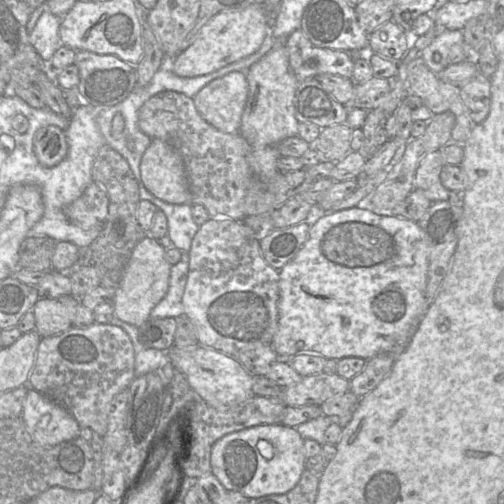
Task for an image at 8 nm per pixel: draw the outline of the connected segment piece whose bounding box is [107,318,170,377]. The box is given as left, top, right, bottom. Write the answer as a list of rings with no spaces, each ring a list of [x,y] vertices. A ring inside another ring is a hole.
[[[118,318],[111,319],[107,324],[122,328],[130,337],[135,351],[135,377],[141,377],[170,364],[168,350],[146,348],[140,343],[138,339],[138,327],[124,323]]]

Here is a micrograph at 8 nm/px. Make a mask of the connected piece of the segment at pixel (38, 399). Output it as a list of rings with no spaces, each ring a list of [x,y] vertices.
[[[34,389],[27,392],[21,417],[31,438],[44,447],[80,436],[81,426],[71,413]]]

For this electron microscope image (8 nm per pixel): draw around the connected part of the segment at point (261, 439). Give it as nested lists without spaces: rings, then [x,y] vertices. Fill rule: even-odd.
[[[265,424],[246,428],[225,435],[211,449],[211,471],[227,491],[241,493],[248,499],[268,495],[282,495],[292,490],[306,469],[304,461],[304,439],[293,427],[282,424]]]

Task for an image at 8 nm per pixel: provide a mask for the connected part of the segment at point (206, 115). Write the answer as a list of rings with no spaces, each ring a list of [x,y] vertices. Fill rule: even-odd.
[[[231,72],[205,85],[194,97],[198,114],[211,126],[227,134],[239,134],[248,98],[243,72]]]

